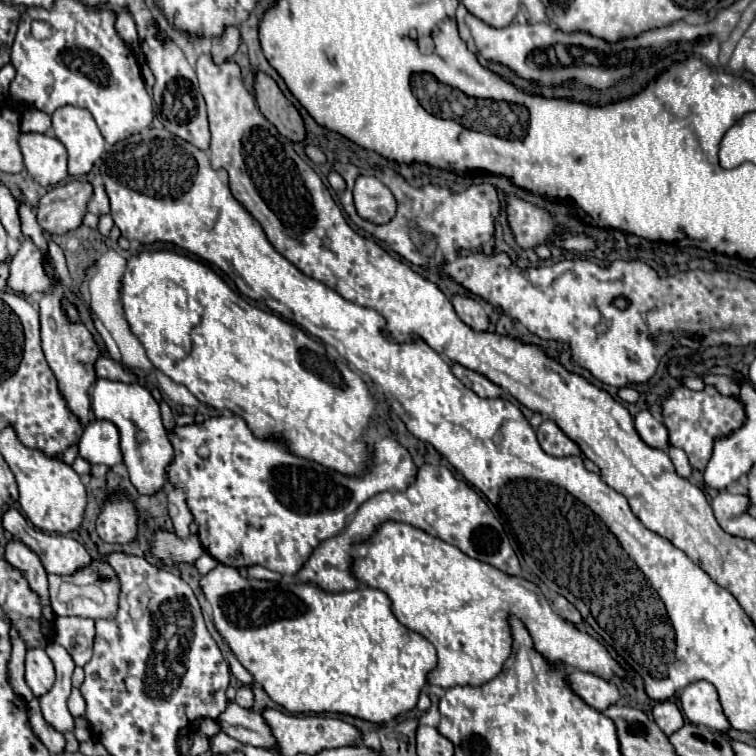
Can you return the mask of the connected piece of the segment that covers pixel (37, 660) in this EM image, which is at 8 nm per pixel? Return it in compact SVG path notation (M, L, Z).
M29 648L27 650L25 680L37 698L51 690L51 686L55 682L55 670L53 670L51 658L45 654L43 648Z

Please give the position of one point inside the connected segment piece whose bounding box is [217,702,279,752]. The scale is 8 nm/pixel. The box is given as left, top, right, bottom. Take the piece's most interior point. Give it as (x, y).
(247, 726)

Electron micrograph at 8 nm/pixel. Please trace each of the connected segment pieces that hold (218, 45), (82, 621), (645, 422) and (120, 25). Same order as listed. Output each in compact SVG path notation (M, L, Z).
M235 26L225 28L225 32L219 38L213 38L213 48L211 48L213 62L217 62L217 64L227 62L237 52L239 42L241 42L239 28L235 28Z
M55 618L53 640L67 648L77 666L85 666L91 658L95 638L95 622L91 618Z
M643 410L635 416L635 430L639 432L639 436L653 448L667 448L669 446L669 438L667 438L667 428L657 422L651 412Z
M121 10L115 22L115 28L119 32L119 36L125 40L127 46L139 46L139 34L137 34L137 26L133 22L133 16L129 14L129 10Z

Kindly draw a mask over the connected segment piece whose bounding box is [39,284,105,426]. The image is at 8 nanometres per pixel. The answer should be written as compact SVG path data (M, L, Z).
M55 284L55 288L41 298L41 342L43 342L43 352L45 358L59 382L61 396L65 398L71 414L83 424L89 424L89 410L91 410L91 400L89 400L89 388L97 380L95 374L95 362L97 358L105 356L105 350L95 342L91 332L83 324L71 324L61 308L63 300L63 286Z

